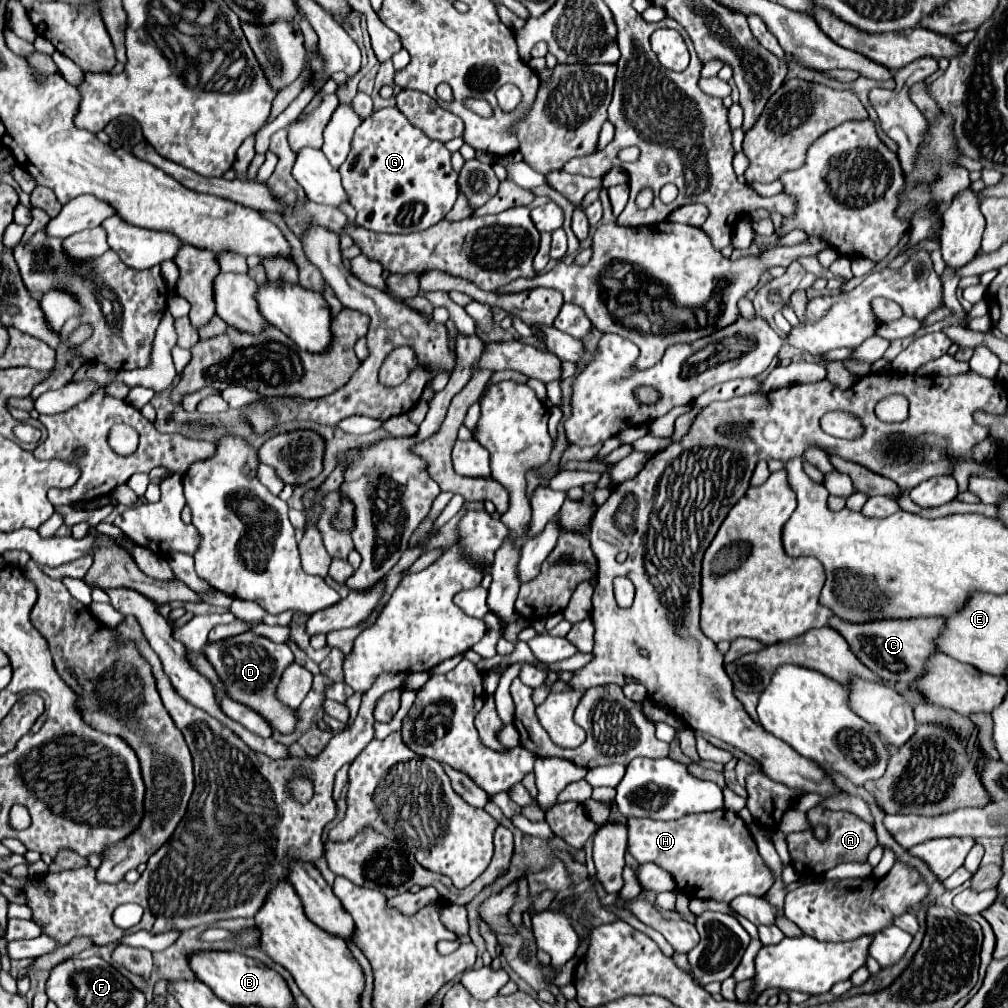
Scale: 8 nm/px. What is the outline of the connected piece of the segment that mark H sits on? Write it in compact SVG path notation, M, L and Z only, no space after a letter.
M726 809L704 813L704 815L686 815L678 821L652 821L652 819L628 819L628 851L634 855L638 863L656 863L666 869L676 881L678 889L684 889L690 897L700 899L716 899L730 903L738 895L756 895L762 897L774 885L774 875L760 857L756 843L744 825L744 821L732 813L732 821L728 821Z

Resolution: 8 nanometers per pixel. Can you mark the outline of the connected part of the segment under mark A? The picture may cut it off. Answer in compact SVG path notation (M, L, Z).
M808 811L808 821L812 825L816 823L826 823L828 825L828 841L820 843L812 831L804 831L804 833L790 833L788 835L788 851L792 857L792 867L796 869L796 873L800 877L820 877L826 871L834 869L840 863L848 863L848 861L866 861L868 853L878 845L876 843L876 833L874 827L870 823L864 823L862 819L858 819L854 813L842 813L842 811Z

